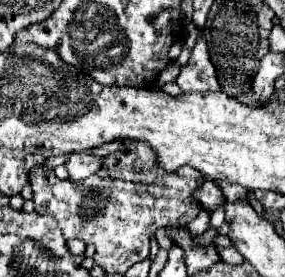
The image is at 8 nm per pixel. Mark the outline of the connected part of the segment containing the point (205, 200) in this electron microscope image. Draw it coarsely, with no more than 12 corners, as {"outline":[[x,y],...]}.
{"outline":[[203,182],[191,196],[211,214],[225,198],[213,182]]}

